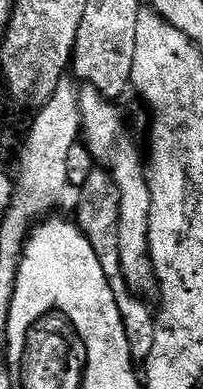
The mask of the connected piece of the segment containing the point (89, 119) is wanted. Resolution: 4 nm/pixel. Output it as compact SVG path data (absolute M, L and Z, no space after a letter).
M84 85L79 92L81 104L82 141L87 150L107 175L119 193L119 252L118 265L124 274L152 273L151 244L149 242L149 212L151 211L151 184L148 171L145 169L145 158L139 155L127 130L123 127L123 118L114 101L106 98L101 92Z

